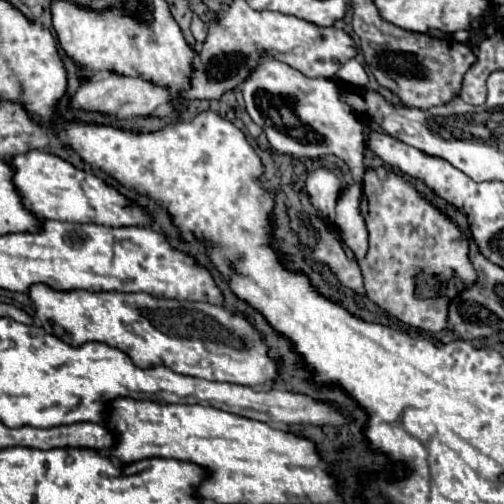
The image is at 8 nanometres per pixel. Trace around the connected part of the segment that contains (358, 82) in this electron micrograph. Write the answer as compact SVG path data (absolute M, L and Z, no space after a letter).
M354 58L348 60L348 62L336 72L334 78L340 80L340 82L346 82L346 84L352 84L352 86L366 86L366 84L368 84L368 76L366 76L364 68L362 68Z

